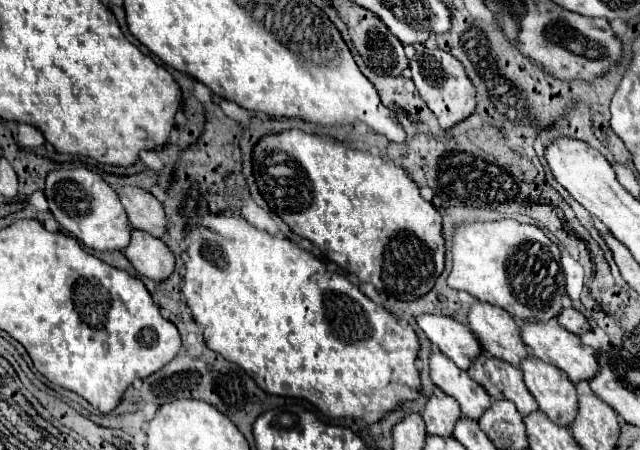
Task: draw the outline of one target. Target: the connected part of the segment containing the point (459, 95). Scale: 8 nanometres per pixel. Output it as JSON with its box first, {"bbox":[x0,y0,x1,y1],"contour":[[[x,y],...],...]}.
{"bbox":[410,46,476,130],"contour":[[[416,46],[416,56],[410,60],[412,80],[416,84],[418,94],[428,104],[428,108],[436,114],[440,128],[448,130],[458,122],[466,120],[476,108],[476,90],[470,78],[466,76],[464,66],[444,50],[428,50],[424,46]]]}

